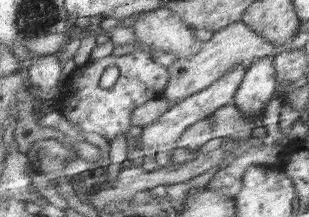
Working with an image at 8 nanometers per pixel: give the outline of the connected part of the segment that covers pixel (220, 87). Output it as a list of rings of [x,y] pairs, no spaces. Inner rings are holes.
[[[237,64],[227,73],[221,80],[214,82],[212,86],[203,92],[194,94],[191,98],[174,104],[168,110],[164,111],[164,113],[160,113],[159,117],[151,125],[142,130],[139,136],[139,153],[141,155],[144,154],[148,148],[157,151],[161,146],[172,146],[175,148],[187,128],[190,128],[190,126],[196,124],[198,121],[213,116],[219,108],[234,105],[236,103],[235,95],[240,90],[243,79],[247,74],[247,68],[243,64]]]

